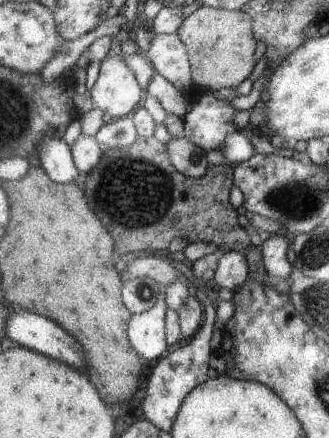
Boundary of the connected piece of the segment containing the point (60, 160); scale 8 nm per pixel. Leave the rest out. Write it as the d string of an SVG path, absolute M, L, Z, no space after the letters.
M45 137L39 144L36 153L40 164L57 182L71 182L78 170L73 164L70 148L64 137Z

